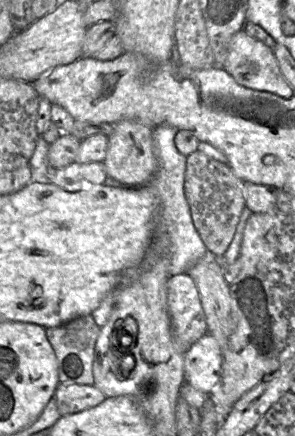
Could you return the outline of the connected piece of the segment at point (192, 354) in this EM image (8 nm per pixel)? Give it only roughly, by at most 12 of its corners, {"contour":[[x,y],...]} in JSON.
{"contour":[[203,335],[185,354],[185,382],[206,394],[221,381],[222,352]]}

